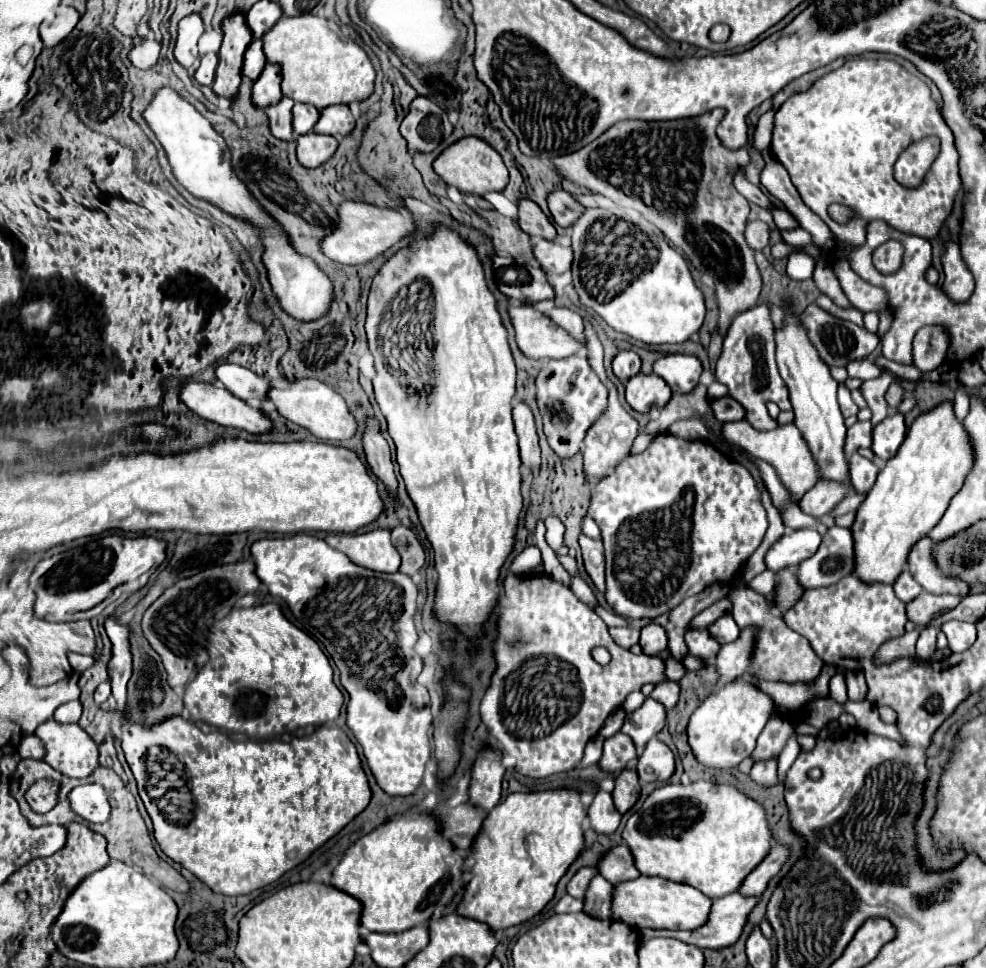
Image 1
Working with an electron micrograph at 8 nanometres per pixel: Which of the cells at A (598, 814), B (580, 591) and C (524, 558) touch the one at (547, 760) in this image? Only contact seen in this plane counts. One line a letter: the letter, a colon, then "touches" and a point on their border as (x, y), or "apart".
A: apart
B: touches (581, 600)
C: touches (519, 573)

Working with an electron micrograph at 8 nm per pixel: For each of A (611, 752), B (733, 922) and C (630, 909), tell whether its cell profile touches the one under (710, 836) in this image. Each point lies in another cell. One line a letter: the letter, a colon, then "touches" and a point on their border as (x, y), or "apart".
A: apart
B: touches (725, 895)
C: touches (679, 882)

